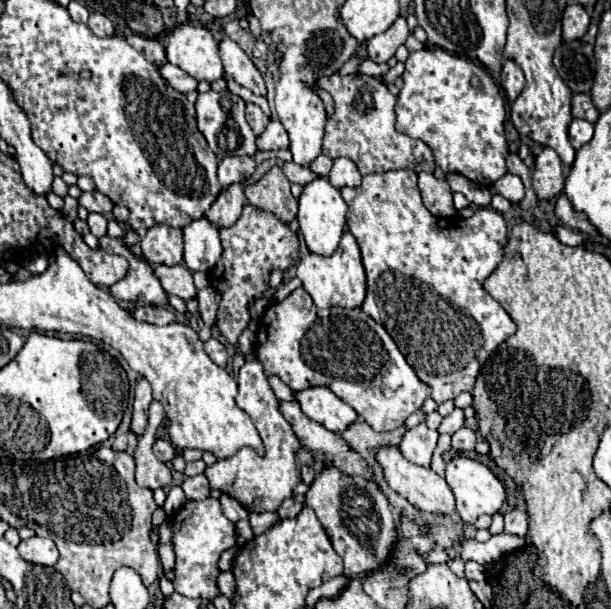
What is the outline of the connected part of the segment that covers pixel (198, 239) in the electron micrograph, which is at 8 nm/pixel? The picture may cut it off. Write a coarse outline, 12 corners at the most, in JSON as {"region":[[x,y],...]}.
{"region":[[203,216],[185,226],[185,266],[209,272],[223,252]]}

